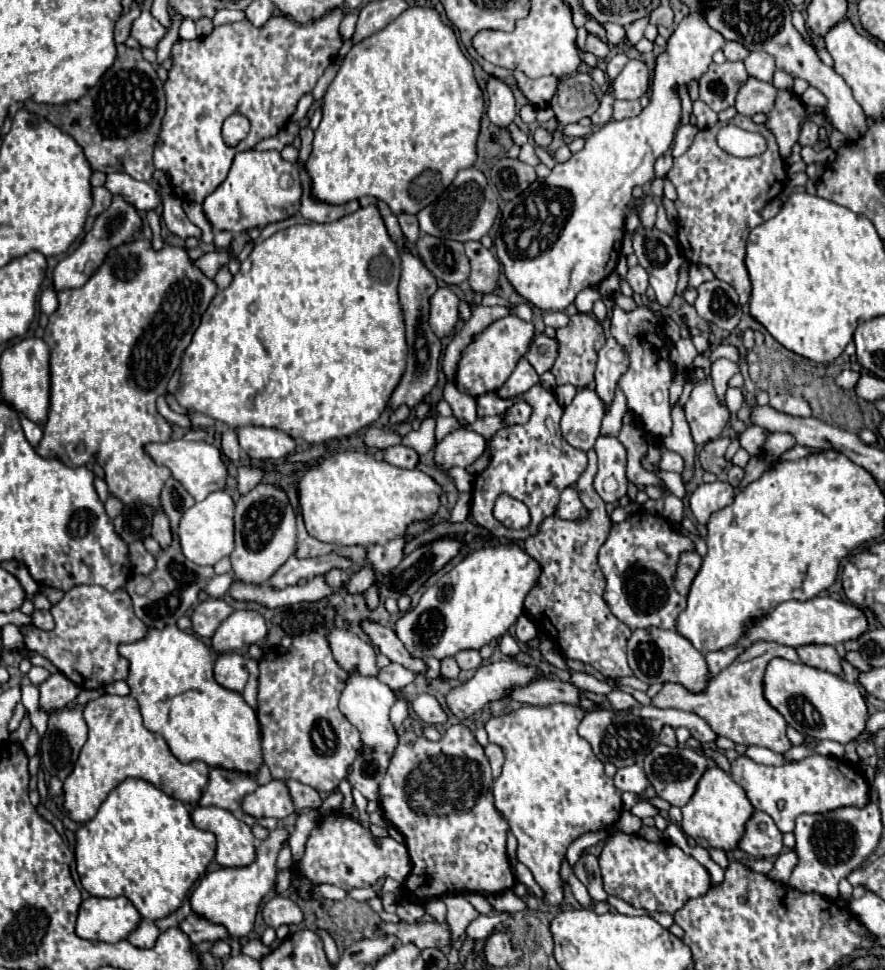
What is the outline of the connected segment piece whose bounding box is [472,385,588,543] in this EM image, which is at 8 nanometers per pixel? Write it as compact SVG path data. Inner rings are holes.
M534 385L530 391L526 391L518 397L512 397L512 399L504 399L496 393L486 393L476 399L476 403L478 403L476 413L478 413L478 417L498 415L498 413L504 413L506 407L510 407L516 401L526 401L532 405L534 411L532 411L530 421L524 425L504 427L496 433L496 437L490 443L490 465L478 475L478 479L474 481L474 487L472 487L472 517L474 517L474 521L478 525L486 527L494 537L508 539L514 543L526 541L528 537L538 533L540 523L546 517L554 515L560 493L566 487L570 487L572 483L576 483L576 479L588 465L586 453L578 451L576 447L570 447L564 441L562 431L560 431L560 417L562 417L564 409L556 401L554 393L550 389L544 389L542 385ZM500 493L508 493L510 497L526 503L526 507L532 513L532 535L514 535L508 527L502 527L502 523L498 523L494 519L492 507Z

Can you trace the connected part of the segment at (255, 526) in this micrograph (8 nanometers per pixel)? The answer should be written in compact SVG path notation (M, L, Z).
M258 483L248 495L236 501L236 549L230 555L234 575L244 583L266 583L296 553L296 517L284 491L268 483Z

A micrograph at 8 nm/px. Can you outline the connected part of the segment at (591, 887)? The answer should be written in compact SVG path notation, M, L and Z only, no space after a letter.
M582 855L580 861L574 865L574 875L586 885L590 897L598 903L604 901L608 897L608 893L604 891L602 885L602 875L600 875L600 867L598 867L598 859L592 855Z

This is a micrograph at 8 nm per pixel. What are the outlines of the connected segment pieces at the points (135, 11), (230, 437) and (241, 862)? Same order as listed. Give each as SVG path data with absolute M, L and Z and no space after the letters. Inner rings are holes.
M132 3L132 9L130 9L124 17L120 17L120 19L116 21L116 27L114 27L114 41L116 41L116 45L118 45L118 43L124 43L124 41L128 39L128 35L130 35L130 23L132 23L138 15L140 15L140 7L138 7L136 3Z
M234 431L222 433L222 453L224 453L228 459L238 461L240 447L238 447L238 439L236 439L236 433L234 433Z
M196 807L192 811L192 821L198 829L216 835L216 861L222 867L246 867L254 861L258 839L234 813L220 807Z

